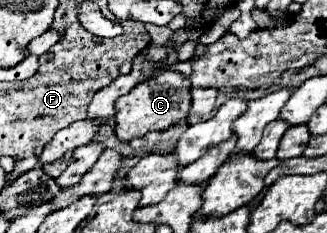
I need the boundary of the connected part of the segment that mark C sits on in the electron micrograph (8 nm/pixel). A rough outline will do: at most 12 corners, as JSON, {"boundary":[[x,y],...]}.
{"boundary":[[157,70],[115,102],[121,142],[187,118],[187,78]]}

